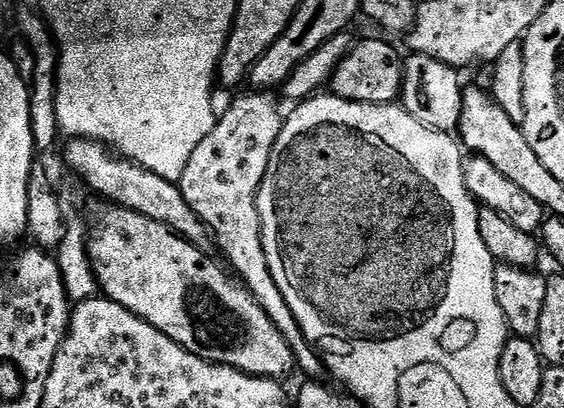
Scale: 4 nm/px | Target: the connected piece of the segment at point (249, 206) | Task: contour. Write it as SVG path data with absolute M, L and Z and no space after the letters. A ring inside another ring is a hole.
M248 90L245 96L238 97L232 108L225 110L224 117L212 124L210 134L198 142L198 150L190 154L190 162L186 162L178 185L194 214L210 231L219 254L221 252L228 259L237 272L235 275L286 338L295 367L301 368L309 381L324 382L330 373L324 367L320 353L302 334L294 310L286 306L286 298L282 298L282 290L278 290L278 282L274 282L274 274L270 274L266 250L262 246L260 194L268 178L270 154L286 119L285 113L280 113L281 101L272 96L275 95L268 90Z

